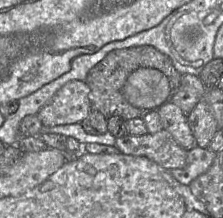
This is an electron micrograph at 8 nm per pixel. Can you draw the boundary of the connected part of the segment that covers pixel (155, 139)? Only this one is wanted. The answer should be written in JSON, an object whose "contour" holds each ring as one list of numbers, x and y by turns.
{"contour":[[165,129,153,134,118,137,114,146,123,154,146,157,168,170,184,168,187,163,188,151]]}

